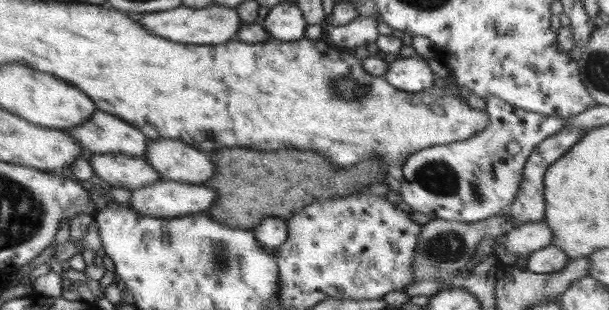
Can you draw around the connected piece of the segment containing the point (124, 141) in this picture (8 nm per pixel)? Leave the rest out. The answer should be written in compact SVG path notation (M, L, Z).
M95 112L84 123L64 131L92 155L122 153L140 157L150 143L137 128L106 112Z

